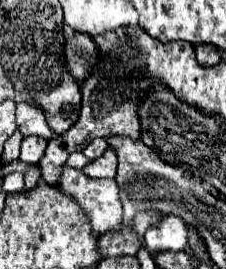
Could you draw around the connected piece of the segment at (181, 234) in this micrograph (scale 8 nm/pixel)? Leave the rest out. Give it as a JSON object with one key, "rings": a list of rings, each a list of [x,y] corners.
{"rings":[[[166,215],[164,221],[152,225],[144,233],[146,249],[150,253],[158,251],[182,251],[188,245],[188,225],[178,215]]]}

